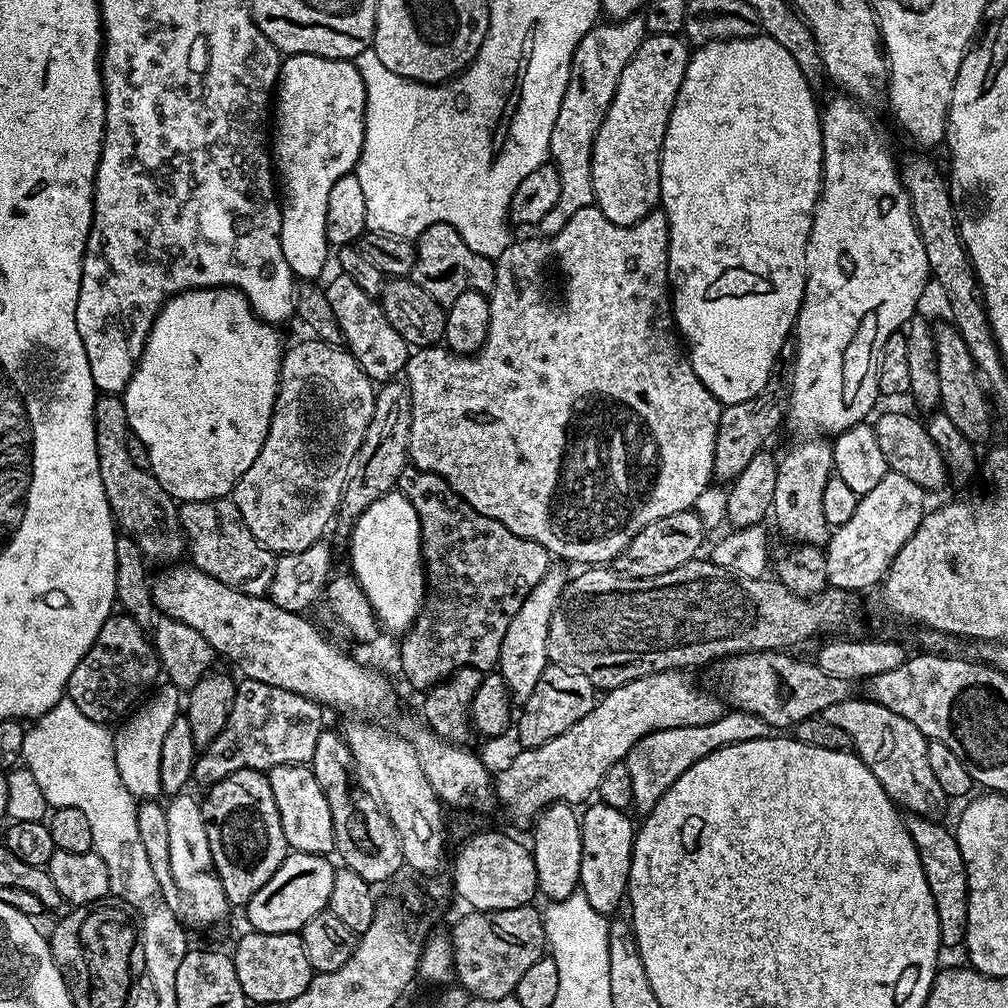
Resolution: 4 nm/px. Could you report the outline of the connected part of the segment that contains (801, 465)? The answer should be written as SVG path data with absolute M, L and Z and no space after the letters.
M804 438L801 444L796 444L788 453L783 457L782 455L778 460L778 471L776 473L776 481L774 482L774 498L772 499L772 511L770 513L771 519L776 519L776 524L789 536L789 541L803 542L805 544L814 544L817 546L823 545L830 535L830 525L826 522L826 514L822 514L822 493L826 491L826 482L833 475L834 469L832 466L832 446L827 439L824 438Z

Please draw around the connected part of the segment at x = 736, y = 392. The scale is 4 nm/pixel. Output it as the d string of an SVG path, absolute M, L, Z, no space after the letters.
M757 34L750 38L719 40L699 45L689 55L686 74L670 114L668 129L664 135L665 148L660 151L660 204L668 216L668 283L672 297L672 314L676 317L679 335L686 341L692 369L700 381L714 394L721 405L746 402L764 389L773 368L777 367L780 351L794 332L796 315L804 301L804 278L808 237L812 234L812 213L820 198L820 185L824 182L824 151L820 129L821 109L816 108L812 97L813 85L798 70L798 62L774 38Z

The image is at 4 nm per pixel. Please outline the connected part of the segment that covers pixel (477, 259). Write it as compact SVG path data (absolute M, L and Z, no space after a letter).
M432 224L415 237L416 261L410 273L410 279L430 298L434 298L442 305L450 305L463 292L491 293L496 281L496 266L489 257L478 254L466 246L466 242L449 224Z

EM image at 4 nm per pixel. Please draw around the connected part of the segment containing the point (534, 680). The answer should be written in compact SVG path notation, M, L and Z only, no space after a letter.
M556 566L549 567L548 573L530 590L526 602L518 606L518 614L510 618L510 626L506 626L506 638L502 638L498 671L506 682L509 693L516 702L523 702L534 694L534 686L538 686L538 678L542 678L542 670L550 663L546 650L546 638L550 630L550 618L560 601L560 595L566 583L566 575Z

